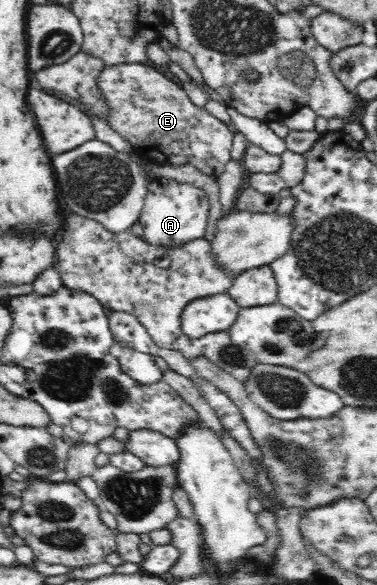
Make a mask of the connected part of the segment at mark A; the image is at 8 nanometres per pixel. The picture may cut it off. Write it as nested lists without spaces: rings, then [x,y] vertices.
[[[159,177],[147,183],[147,194],[139,217],[145,241],[158,247],[178,249],[194,239],[204,239],[210,203],[208,195],[200,188],[180,183],[174,179]]]

